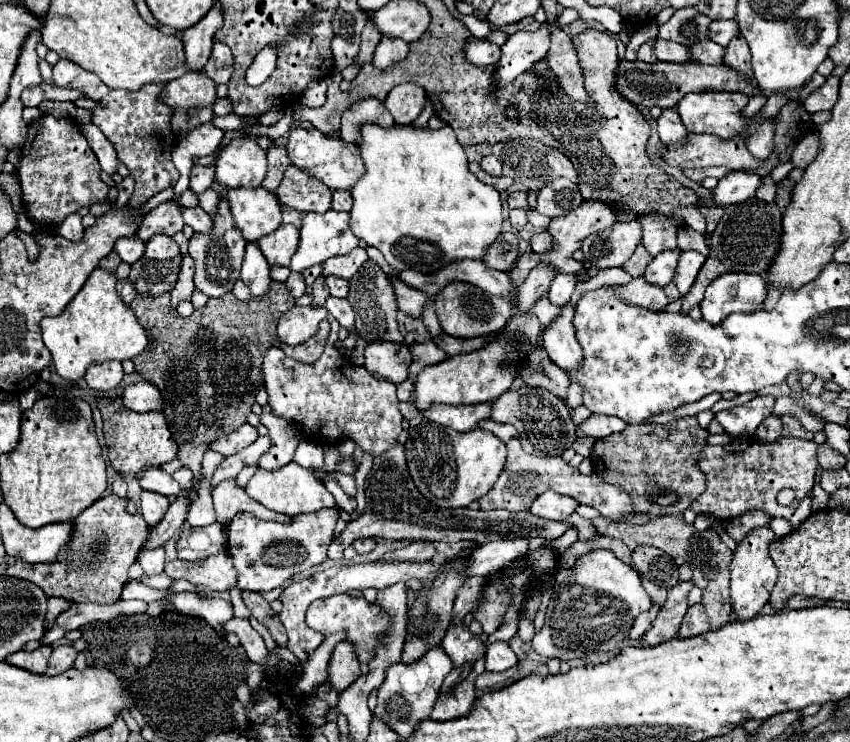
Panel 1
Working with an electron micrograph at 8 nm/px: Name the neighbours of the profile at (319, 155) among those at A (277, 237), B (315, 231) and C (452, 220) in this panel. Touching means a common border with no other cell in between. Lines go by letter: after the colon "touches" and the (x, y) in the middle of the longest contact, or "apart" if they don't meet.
A: apart
B: apart
C: touches (363, 167)

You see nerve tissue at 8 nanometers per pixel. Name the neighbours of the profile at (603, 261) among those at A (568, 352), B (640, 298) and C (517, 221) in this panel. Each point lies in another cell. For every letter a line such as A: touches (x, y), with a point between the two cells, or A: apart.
A: apart
B: apart
C: apart

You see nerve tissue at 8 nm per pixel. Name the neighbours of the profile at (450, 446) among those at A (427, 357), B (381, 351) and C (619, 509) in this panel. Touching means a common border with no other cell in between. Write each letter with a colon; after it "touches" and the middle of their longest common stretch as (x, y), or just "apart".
A: apart
B: apart
C: touches (499, 473)

